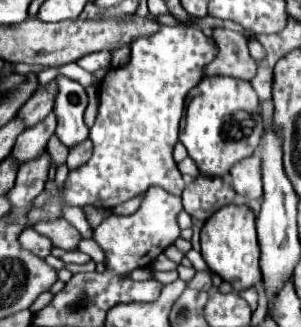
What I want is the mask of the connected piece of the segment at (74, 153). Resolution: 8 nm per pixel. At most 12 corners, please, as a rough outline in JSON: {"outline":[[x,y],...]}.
{"outline":[[89,138],[70,149],[66,160],[69,170],[91,158]]}

